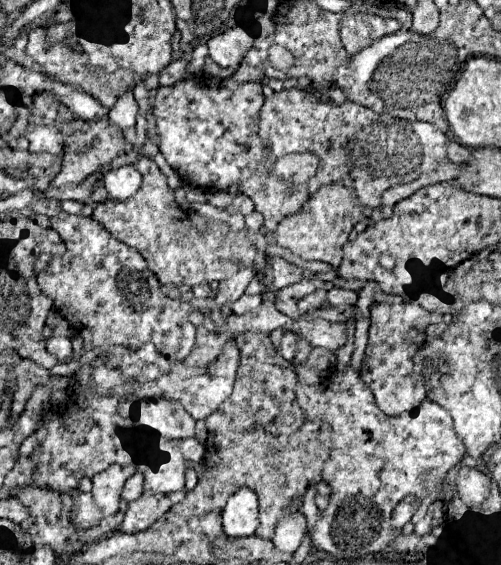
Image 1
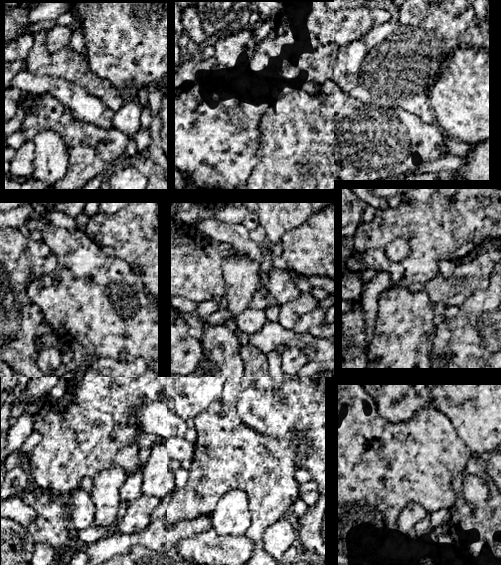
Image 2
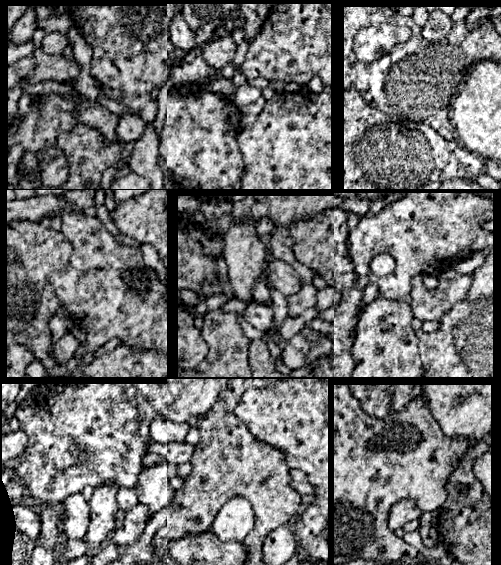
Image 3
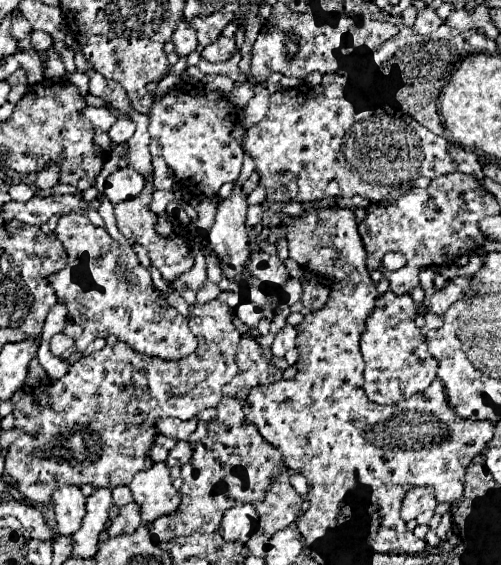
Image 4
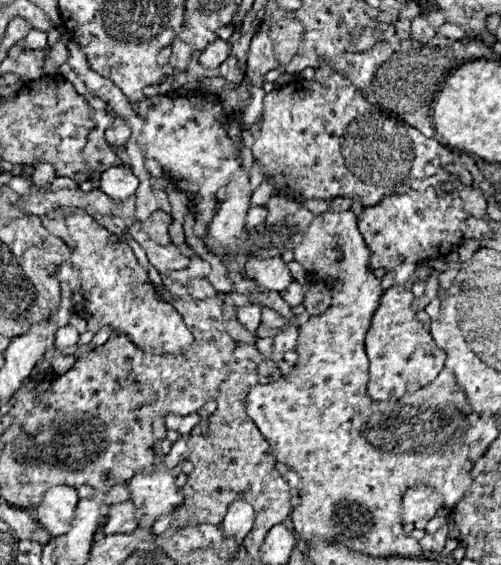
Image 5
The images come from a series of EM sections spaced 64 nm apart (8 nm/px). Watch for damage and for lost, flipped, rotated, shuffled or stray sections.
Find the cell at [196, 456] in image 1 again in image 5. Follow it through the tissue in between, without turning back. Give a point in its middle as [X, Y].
[179, 452]

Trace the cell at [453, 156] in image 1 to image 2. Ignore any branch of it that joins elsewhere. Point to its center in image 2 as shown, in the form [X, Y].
[453, 147]

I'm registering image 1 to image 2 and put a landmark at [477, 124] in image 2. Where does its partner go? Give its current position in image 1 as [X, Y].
[490, 133]

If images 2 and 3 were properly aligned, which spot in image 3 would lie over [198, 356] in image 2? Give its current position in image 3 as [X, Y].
[204, 348]

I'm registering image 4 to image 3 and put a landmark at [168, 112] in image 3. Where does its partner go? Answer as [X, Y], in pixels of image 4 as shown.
[171, 109]

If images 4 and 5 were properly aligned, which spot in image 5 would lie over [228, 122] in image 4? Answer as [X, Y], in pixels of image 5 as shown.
[226, 124]

